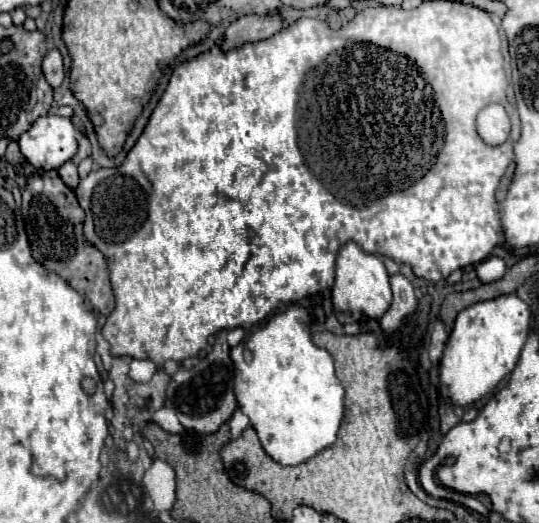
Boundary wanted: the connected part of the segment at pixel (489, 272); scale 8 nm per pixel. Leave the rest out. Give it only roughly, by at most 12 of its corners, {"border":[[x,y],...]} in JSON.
{"border":[[488,257],[477,265],[477,279],[493,283],[501,279],[506,264],[497,257]]}

